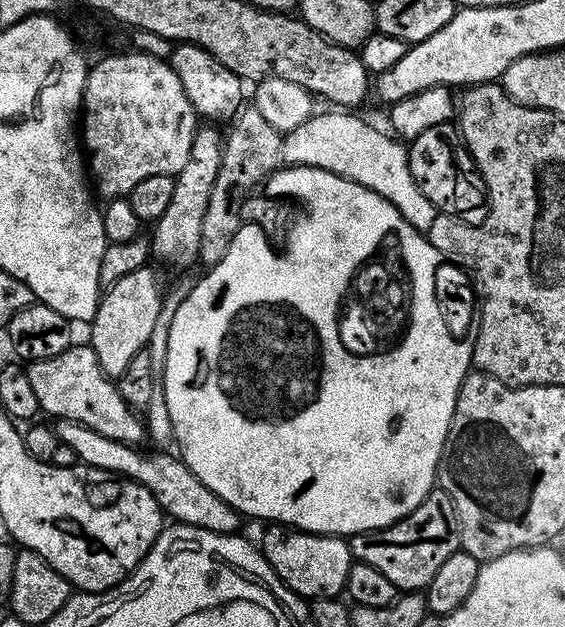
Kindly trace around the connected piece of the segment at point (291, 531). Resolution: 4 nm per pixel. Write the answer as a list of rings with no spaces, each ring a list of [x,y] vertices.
[[[269,523],[264,537],[258,540],[266,562],[278,574],[286,587],[305,601],[330,600],[344,592],[346,578],[354,557],[349,541],[342,536],[330,536],[319,532],[301,532],[286,524]]]

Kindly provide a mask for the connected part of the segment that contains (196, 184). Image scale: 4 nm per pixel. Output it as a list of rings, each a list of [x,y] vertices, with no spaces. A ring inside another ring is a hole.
[[[197,127],[194,142],[190,146],[190,158],[186,158],[186,166],[182,166],[182,170],[174,177],[174,198],[170,198],[166,214],[162,214],[155,221],[153,228],[156,229],[150,235],[150,252],[164,264],[177,264],[180,268],[188,268],[199,261],[202,218],[206,214],[206,206],[210,206],[210,190],[214,190],[218,166],[222,166],[224,142],[222,132],[216,128],[219,127]]]

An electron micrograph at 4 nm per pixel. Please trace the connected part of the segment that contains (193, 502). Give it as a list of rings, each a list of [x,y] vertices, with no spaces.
[[[57,419],[54,427],[56,437],[60,439],[61,445],[63,445],[65,449],[69,448],[69,450],[80,459],[77,461],[79,461],[81,465],[89,468],[97,468],[98,470],[106,470],[107,472],[115,472],[118,476],[125,476],[128,480],[138,482],[146,490],[150,490],[150,494],[154,494],[160,511],[164,513],[165,517],[182,524],[189,524],[195,528],[205,528],[206,530],[217,532],[223,536],[230,536],[241,531],[240,520],[242,521],[242,513],[234,506],[230,506],[222,498],[218,498],[218,494],[214,494],[214,490],[207,488],[207,486],[184,465],[184,461],[180,459],[179,455],[172,454],[172,456],[167,456],[164,450],[140,452],[144,450],[130,444],[123,444],[114,438],[106,438],[106,434],[98,434],[94,430],[90,430],[86,426],[82,426],[73,420]]]

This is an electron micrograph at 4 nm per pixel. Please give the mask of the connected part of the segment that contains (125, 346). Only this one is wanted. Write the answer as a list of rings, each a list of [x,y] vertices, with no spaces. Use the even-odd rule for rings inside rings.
[[[145,266],[126,274],[114,286],[103,289],[100,304],[96,307],[94,318],[90,321],[92,337],[90,343],[102,370],[110,378],[119,378],[130,366],[134,354],[149,347],[152,335],[156,332],[156,319],[160,316],[160,280]]]

